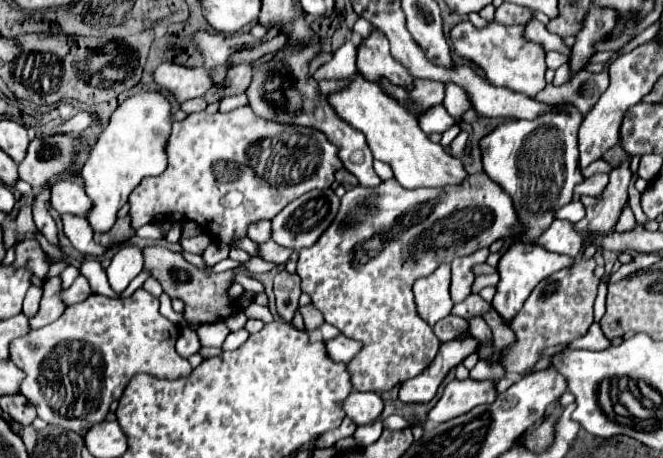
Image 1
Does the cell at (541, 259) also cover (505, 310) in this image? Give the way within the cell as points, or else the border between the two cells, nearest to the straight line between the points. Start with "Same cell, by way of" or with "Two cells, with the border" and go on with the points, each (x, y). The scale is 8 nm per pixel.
Same cell, by way of (513, 303), (506, 311)

